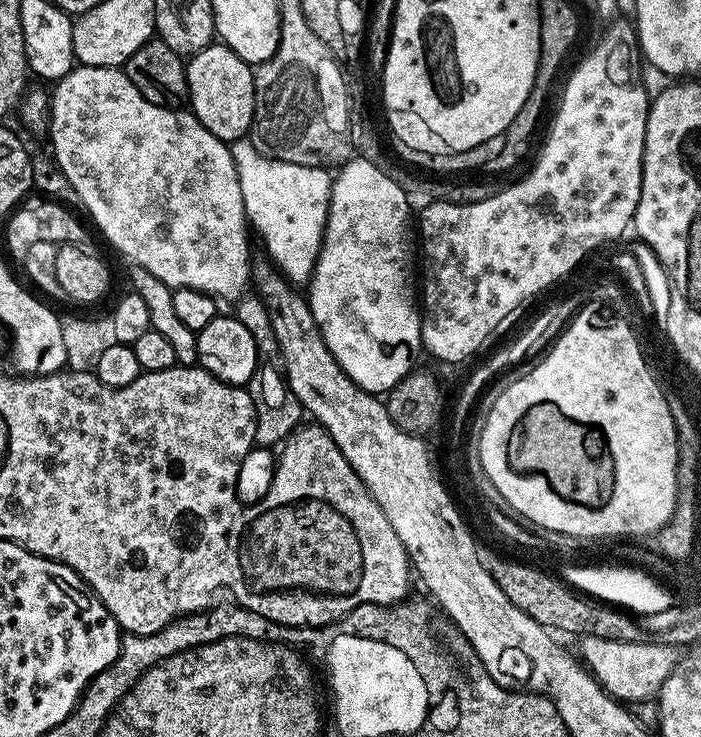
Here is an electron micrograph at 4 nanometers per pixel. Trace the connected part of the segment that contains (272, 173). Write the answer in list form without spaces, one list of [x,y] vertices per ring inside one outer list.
[[[251,139],[231,141],[234,166],[238,170],[238,178],[242,186],[244,209],[248,215],[248,223],[258,235],[264,239],[267,259],[276,265],[285,280],[293,286],[307,285],[316,260],[320,257],[320,247],[324,241],[324,227],[328,221],[328,203],[332,197],[333,177],[325,169],[298,166],[281,160],[271,160],[262,155],[252,144]]]

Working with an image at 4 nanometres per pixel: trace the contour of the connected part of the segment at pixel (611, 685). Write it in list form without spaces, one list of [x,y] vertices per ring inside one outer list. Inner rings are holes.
[[[585,635],[579,642],[579,655],[588,671],[612,699],[621,702],[651,701],[670,678],[678,661],[677,649],[659,642],[610,641],[590,635]]]

